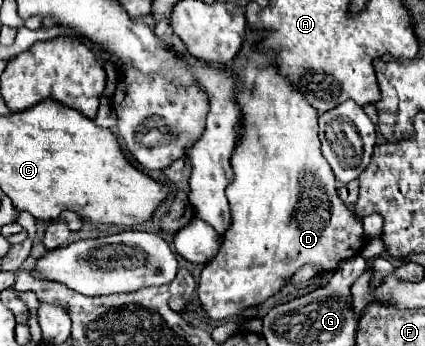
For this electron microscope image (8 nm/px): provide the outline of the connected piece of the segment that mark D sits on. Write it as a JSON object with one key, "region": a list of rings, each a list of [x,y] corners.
{"region":[[[244,48],[242,52],[248,56],[248,64],[244,70],[236,70],[234,74],[238,74],[244,84],[242,94],[238,94],[244,132],[242,144],[238,144],[232,158],[234,180],[226,188],[232,222],[222,234],[220,252],[204,266],[198,284],[198,298],[213,321],[238,316],[246,308],[260,306],[280,292],[300,266],[312,264],[322,270],[336,270],[342,260],[356,256],[364,246],[362,222],[354,218],[338,198],[334,172],[322,156],[316,122],[318,112],[310,108],[302,94],[290,90],[290,82],[276,74],[274,58],[270,58],[270,54],[258,54],[254,48]]]}

